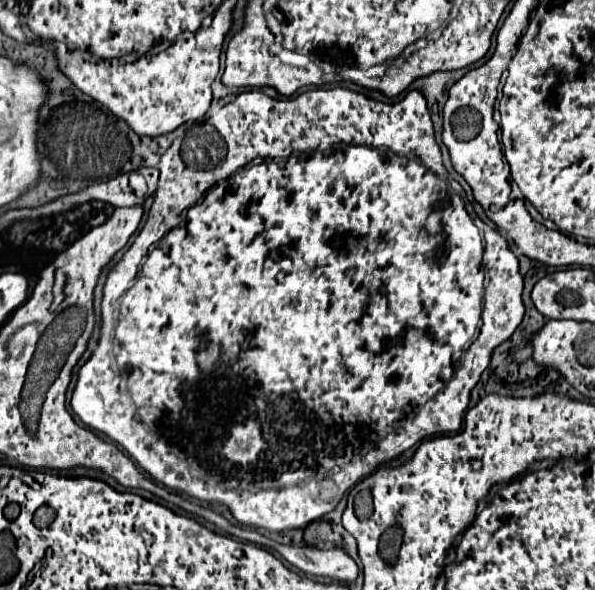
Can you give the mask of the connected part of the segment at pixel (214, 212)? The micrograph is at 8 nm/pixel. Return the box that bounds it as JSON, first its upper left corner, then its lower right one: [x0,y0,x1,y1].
[70,88,524,532]

